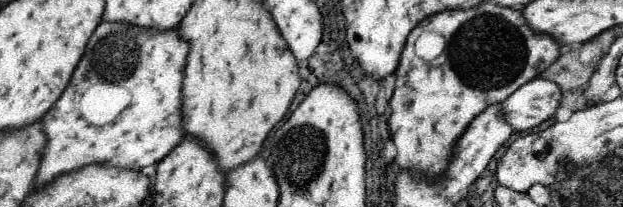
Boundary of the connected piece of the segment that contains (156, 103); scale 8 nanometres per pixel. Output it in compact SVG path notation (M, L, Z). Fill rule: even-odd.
M100 22L94 34L88 40L86 54L82 56L76 72L72 74L72 80L58 98L58 104L54 104L46 116L42 116L42 130L46 132L46 148L42 154L42 168L38 168L38 180L36 186L42 186L46 182L52 182L56 176L66 176L68 172L76 172L78 168L84 168L84 164L110 164L114 168L124 168L124 170L142 170L148 166L160 164L182 140L182 128L180 128L180 82L182 82L182 70L188 54L188 42L182 40L176 30L170 32L158 32L150 28L138 28L130 24L120 24L120 22ZM110 74L112 82L118 84L118 88L126 92L128 100L126 106L116 114L114 126L112 124L102 124L94 126L88 124L78 110L78 100L80 94L86 92L90 86L96 82L106 80Z

